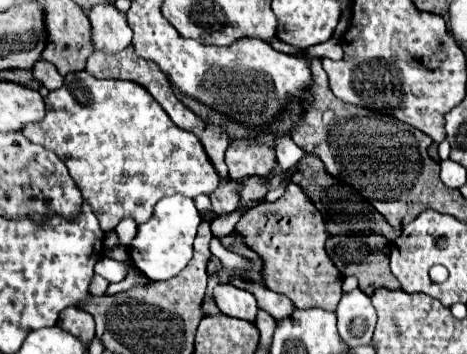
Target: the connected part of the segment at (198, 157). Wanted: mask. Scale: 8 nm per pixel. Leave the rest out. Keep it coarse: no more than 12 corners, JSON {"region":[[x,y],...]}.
{"region":[[66,75],[28,141],[102,231],[220,183],[138,83]]}

